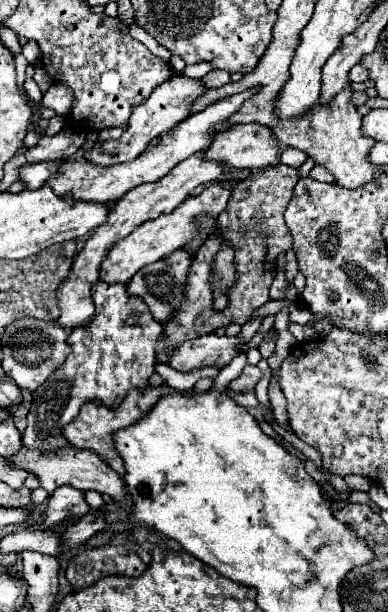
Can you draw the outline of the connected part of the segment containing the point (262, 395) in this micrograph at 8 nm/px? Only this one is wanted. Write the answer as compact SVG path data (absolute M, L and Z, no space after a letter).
M264 358L259 361L257 366L260 368L263 375L255 387L256 397L263 407L270 408L268 387L272 378L271 368L269 367L267 360Z

